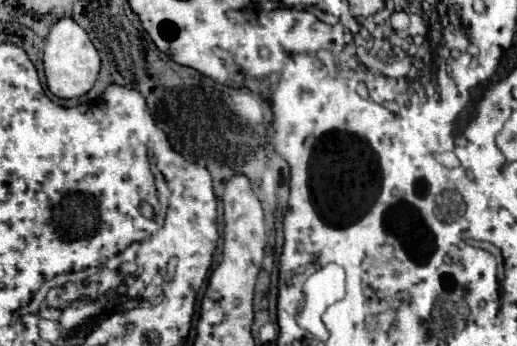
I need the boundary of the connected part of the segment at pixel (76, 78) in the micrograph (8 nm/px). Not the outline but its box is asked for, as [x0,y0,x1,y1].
[42,19,100,99]

